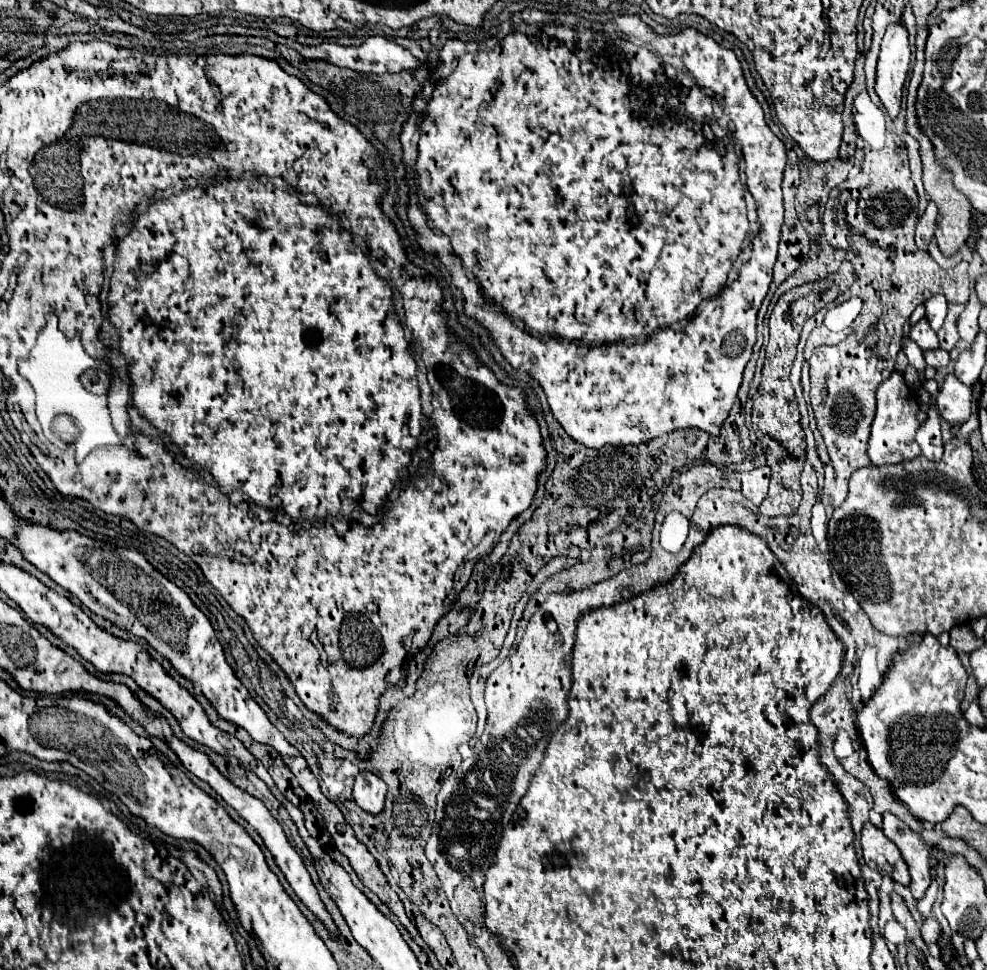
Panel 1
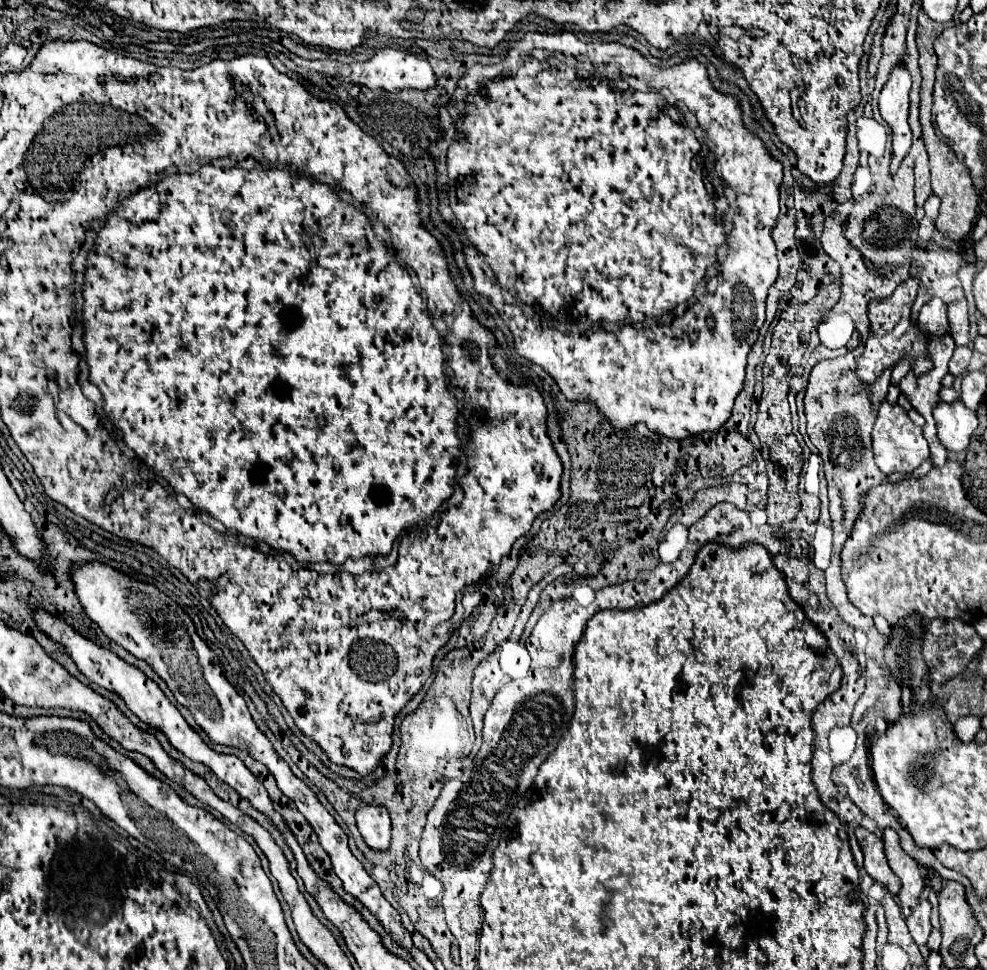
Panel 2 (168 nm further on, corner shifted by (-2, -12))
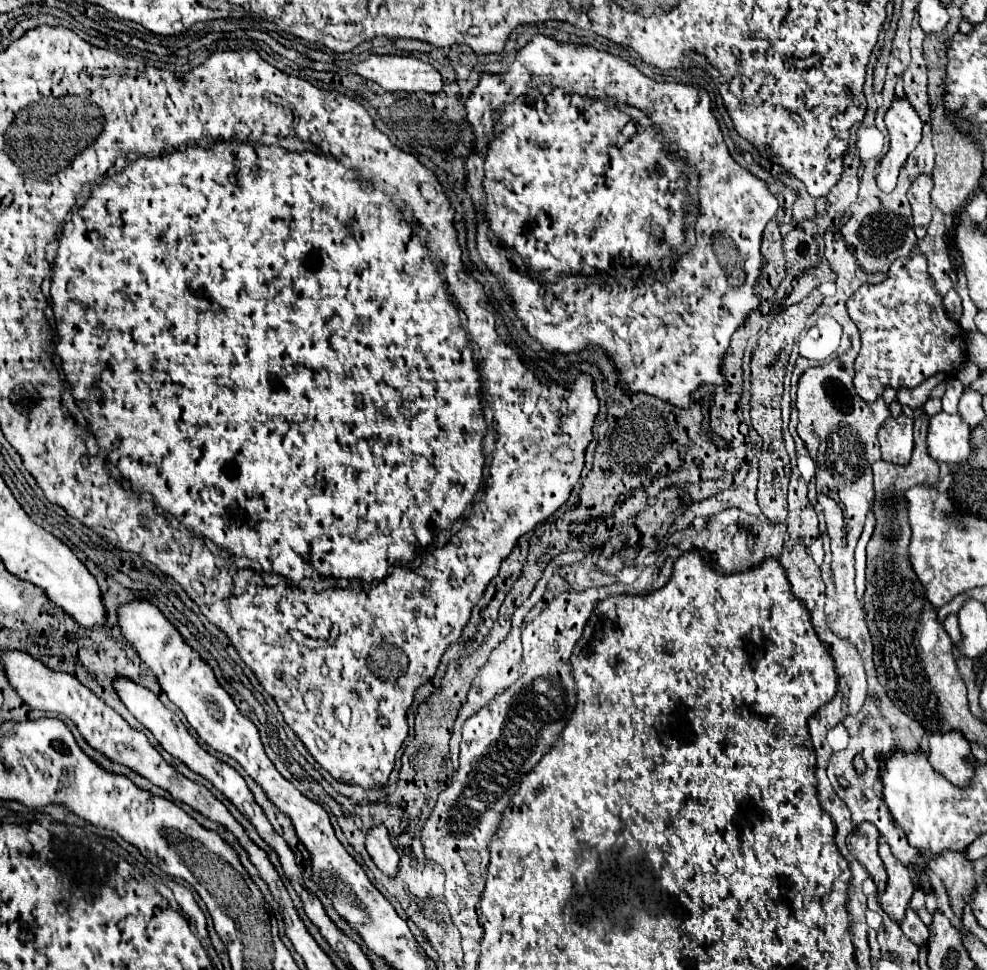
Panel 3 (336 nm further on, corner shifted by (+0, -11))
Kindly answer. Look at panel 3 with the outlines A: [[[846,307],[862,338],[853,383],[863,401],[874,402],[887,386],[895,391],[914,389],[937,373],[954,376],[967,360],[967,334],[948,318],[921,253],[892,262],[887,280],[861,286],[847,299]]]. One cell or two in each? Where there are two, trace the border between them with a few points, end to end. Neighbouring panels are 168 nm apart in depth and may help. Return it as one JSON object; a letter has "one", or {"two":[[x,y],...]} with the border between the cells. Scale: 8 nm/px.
{"A":"one"}

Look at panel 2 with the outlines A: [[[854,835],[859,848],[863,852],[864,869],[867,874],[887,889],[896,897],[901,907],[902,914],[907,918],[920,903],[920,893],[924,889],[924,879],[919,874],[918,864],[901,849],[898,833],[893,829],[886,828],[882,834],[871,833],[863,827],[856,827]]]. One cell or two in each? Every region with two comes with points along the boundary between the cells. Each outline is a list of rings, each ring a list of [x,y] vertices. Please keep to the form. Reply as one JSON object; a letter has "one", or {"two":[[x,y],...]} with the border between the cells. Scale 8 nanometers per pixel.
{"A":{"two":[[881,834],[883,843],[881,849],[885,861],[900,882],[900,888],[896,896]]}}

